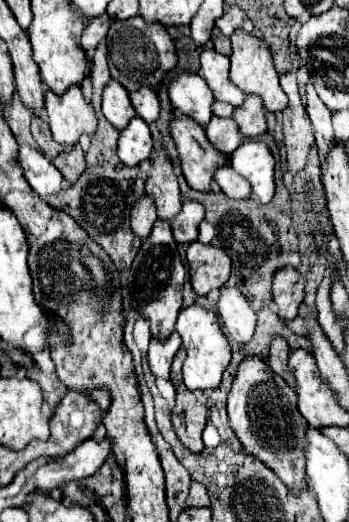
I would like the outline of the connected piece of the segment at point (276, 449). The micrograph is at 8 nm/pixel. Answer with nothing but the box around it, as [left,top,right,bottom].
[228,359,308,495]

